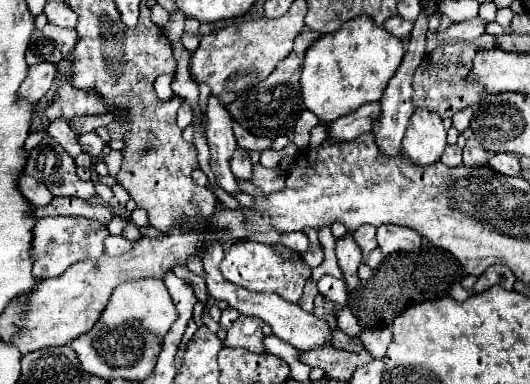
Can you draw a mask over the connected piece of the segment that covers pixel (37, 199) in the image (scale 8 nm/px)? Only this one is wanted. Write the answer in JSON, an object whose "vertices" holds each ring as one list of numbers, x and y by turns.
{"vertices":[[25,173,19,175,17,187,19,187,19,191,23,193,23,197,25,197,33,207,43,207,43,205,47,205,47,203,53,199,51,191,45,189,43,183,39,183,37,179,33,179,33,177,25,175]]}

